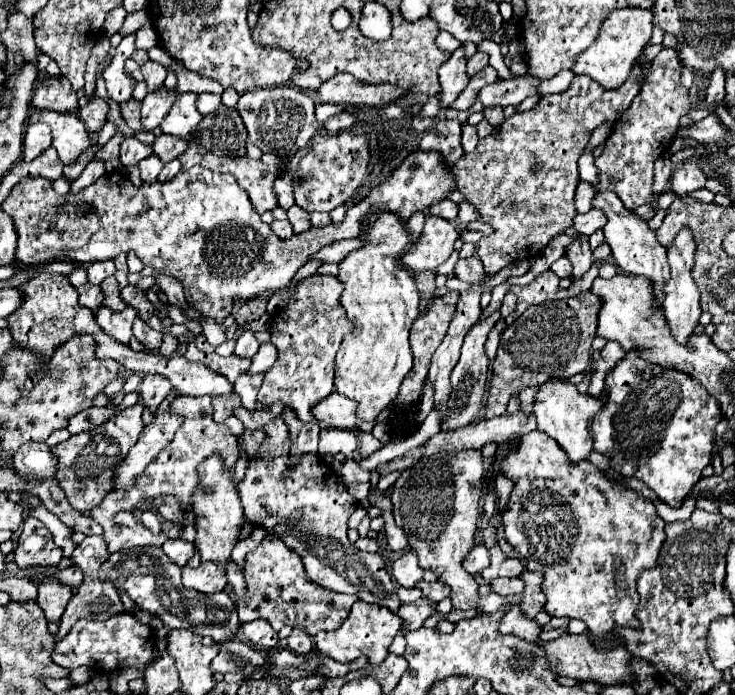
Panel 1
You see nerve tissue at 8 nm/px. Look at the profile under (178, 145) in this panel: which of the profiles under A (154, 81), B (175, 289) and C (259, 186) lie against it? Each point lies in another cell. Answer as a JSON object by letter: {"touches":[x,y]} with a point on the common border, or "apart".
{"A":"apart","B":"apart","C":{"touches":[185,151]}}

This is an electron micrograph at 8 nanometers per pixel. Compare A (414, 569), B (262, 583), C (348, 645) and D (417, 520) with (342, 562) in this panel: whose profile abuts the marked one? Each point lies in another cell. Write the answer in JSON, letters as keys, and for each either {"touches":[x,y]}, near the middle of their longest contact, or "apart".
{"A":{"touches":[392,577]},"B":{"touches":[305,570]},"C":{"touches":[376,604]},"D":"apart"}

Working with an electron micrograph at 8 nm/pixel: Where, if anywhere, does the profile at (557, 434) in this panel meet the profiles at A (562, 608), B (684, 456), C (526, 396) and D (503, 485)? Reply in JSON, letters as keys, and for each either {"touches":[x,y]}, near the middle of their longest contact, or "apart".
{"A":{"touches":[559,446]},"B":{"touches":[592,422]},"C":{"touches":[533,399]},"D":"apart"}

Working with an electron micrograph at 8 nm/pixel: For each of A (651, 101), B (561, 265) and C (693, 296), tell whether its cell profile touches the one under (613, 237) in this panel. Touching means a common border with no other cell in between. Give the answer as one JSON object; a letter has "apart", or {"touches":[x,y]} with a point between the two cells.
{"A":{"touches":[618,197]},"B":"apart","C":{"touches":[669,275]}}

